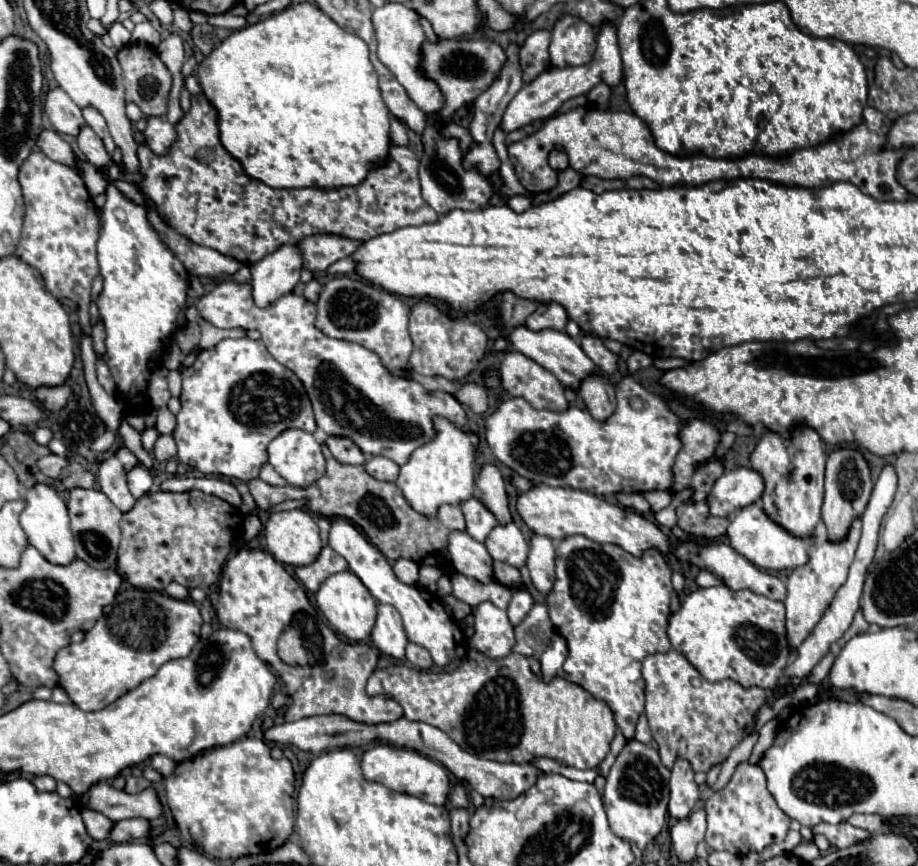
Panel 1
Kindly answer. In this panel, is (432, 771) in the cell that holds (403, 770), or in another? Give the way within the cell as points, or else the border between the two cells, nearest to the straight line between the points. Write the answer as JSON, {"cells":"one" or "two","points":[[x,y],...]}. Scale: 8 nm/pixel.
{"cells":"one","points":[[404,765]]}

